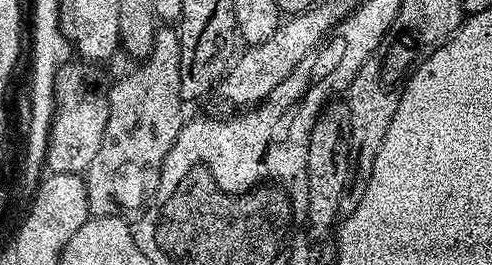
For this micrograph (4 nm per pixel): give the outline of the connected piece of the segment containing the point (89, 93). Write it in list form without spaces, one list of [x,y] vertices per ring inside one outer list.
[[[75,64],[58,69],[55,86],[55,108],[51,118],[51,130],[45,166],[52,174],[82,175],[93,164],[105,136],[105,124],[109,120],[107,90],[99,87],[91,78],[83,78],[83,70]]]

